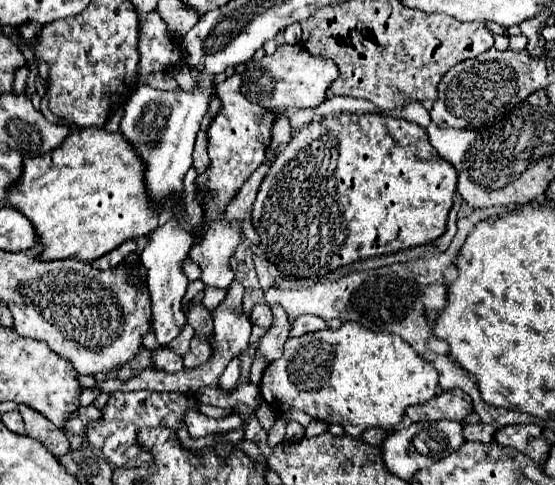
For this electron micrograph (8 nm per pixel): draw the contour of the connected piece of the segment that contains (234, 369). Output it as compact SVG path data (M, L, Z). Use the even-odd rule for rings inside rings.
M238 355L226 365L226 369L224 369L222 377L220 377L220 389L224 389L224 391L234 389L236 383L240 381L240 371L242 371L242 357Z

